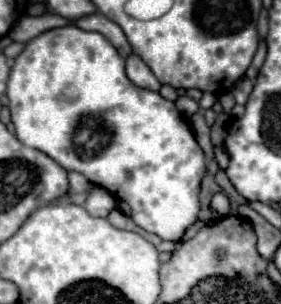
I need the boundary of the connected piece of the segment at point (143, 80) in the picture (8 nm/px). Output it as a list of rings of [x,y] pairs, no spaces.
[[[130,54],[128,58],[126,58],[126,74],[128,74],[128,78],[136,84],[136,86],[140,86],[140,88],[146,88],[146,90],[160,90],[160,82],[156,80],[156,76],[152,74],[152,70],[146,66],[146,62],[140,58],[140,56],[136,56],[136,54]]]

